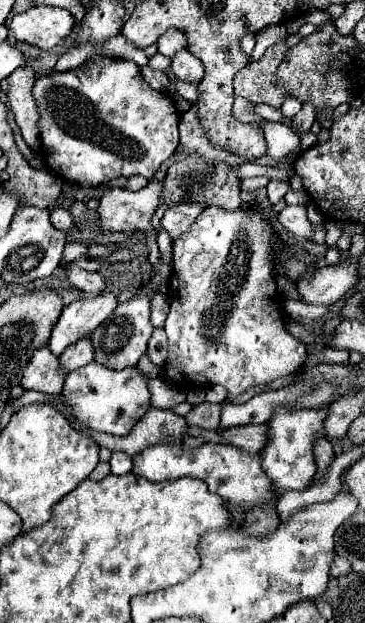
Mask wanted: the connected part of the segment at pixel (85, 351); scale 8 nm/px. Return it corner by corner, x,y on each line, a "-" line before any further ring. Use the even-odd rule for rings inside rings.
85,338
85,342
77,342
77,346
69,346
69,350
65,350
65,354
59,356
59,366
63,374
69,376
71,372
87,366
91,360
93,360
93,346
91,340

